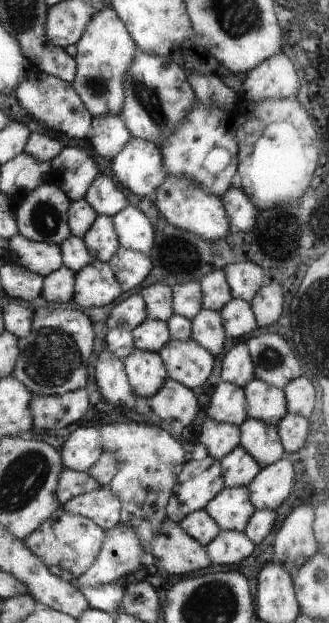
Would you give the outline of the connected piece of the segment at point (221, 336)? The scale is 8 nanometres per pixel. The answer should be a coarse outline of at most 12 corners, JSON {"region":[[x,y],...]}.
{"region":[[202,308],[192,338],[214,358],[226,348],[218,311]]}

